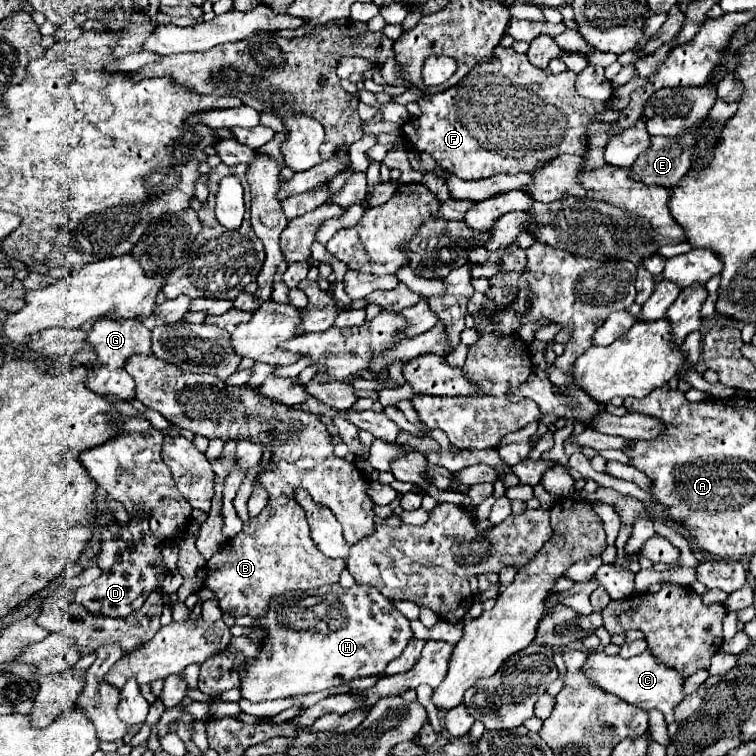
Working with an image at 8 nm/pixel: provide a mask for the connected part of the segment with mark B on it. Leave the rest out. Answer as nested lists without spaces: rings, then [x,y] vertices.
[[[132,354],[132,358],[128,358],[124,368],[128,370],[128,374],[136,382],[136,400],[140,400],[150,410],[160,412],[170,424],[174,424],[182,430],[190,430],[194,434],[206,436],[206,438],[220,438],[220,440],[248,438],[248,440],[260,442],[266,450],[272,452],[270,460],[278,466],[276,472],[262,472],[255,479],[255,482],[268,492],[268,504],[260,512],[260,516],[250,518],[250,522],[244,524],[240,534],[236,538],[226,540],[220,546],[220,550],[206,562],[204,586],[214,592],[214,598],[218,600],[218,606],[222,612],[230,612],[232,616],[260,618],[266,614],[268,602],[278,594],[284,594],[288,590],[320,588],[324,584],[332,584],[332,582],[340,580],[340,572],[346,568],[346,562],[342,558],[338,558],[338,560],[332,560],[332,564],[324,564],[324,554],[314,546],[314,542],[310,538],[304,508],[296,502],[294,492],[306,490],[314,502],[328,506],[334,512],[336,520],[342,524],[344,538],[348,544],[356,544],[360,538],[364,538],[376,530],[374,502],[366,494],[368,482],[364,480],[364,476],[356,468],[356,464],[334,456],[332,444],[330,444],[330,434],[326,432],[326,426],[318,420],[316,414],[296,412],[284,404],[264,400],[262,396],[258,396],[256,388],[226,386],[222,380],[218,380],[216,376],[210,376],[210,374],[182,372],[178,366],[164,362],[164,360],[156,358],[154,354],[148,354],[148,356]]]

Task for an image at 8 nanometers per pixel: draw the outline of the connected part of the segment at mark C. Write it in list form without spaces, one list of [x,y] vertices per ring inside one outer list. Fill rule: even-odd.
[[[602,650],[592,652],[582,666],[582,672],[592,682],[592,686],[600,686],[600,690],[606,690],[608,694],[618,696],[620,700],[634,704],[642,710],[660,710],[666,718],[666,722],[674,722],[674,708],[682,702],[682,676],[678,670],[664,666],[658,658],[654,658],[650,652],[638,654],[634,658],[620,658],[620,656],[606,656]]]

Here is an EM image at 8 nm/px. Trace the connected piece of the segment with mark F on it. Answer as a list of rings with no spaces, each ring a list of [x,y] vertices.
[[[496,46],[492,62],[480,62],[474,66],[460,84],[440,92],[426,94],[422,92],[418,106],[422,114],[408,120],[402,126],[406,144],[416,152],[430,154],[440,168],[450,174],[456,174],[464,180],[480,180],[494,174],[534,174],[536,168],[558,154],[586,154],[586,126],[596,112],[608,108],[604,102],[582,98],[576,88],[576,74],[570,70],[562,74],[552,74],[548,68],[536,68],[528,62],[526,54],[518,54],[512,48]]]

